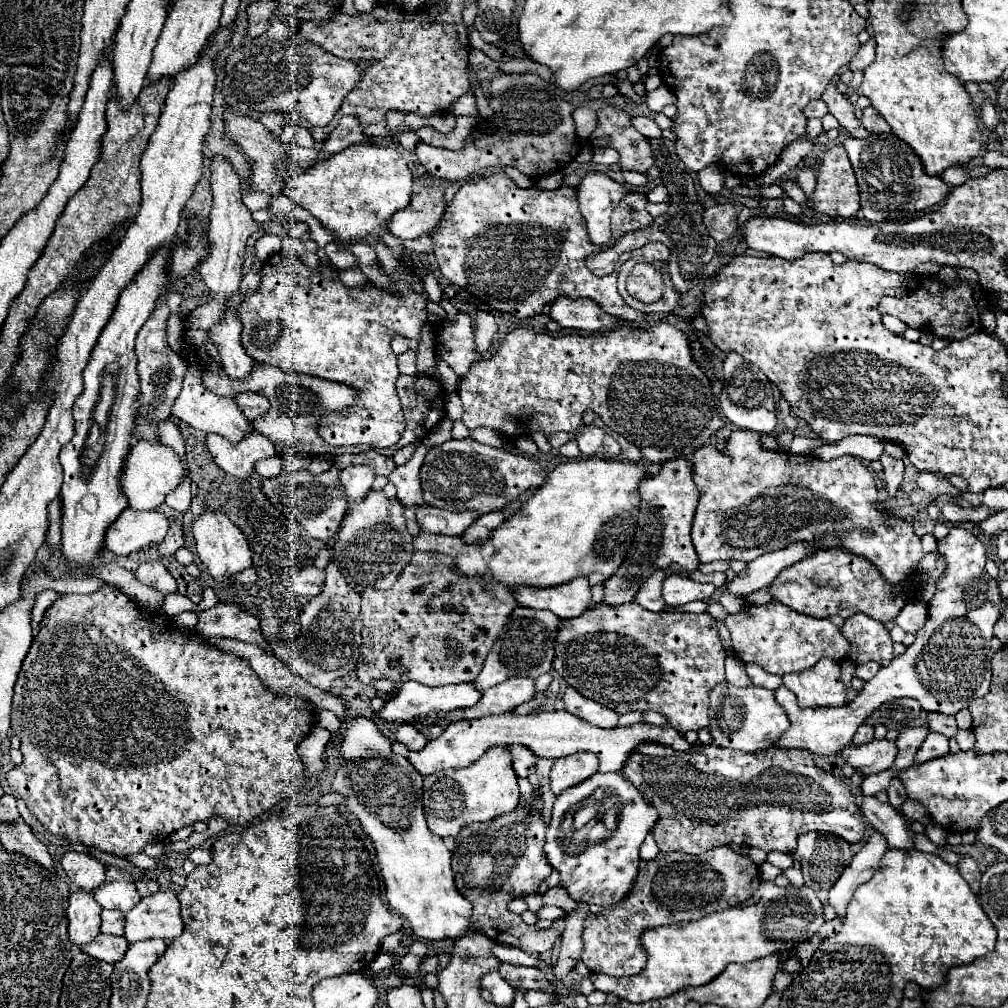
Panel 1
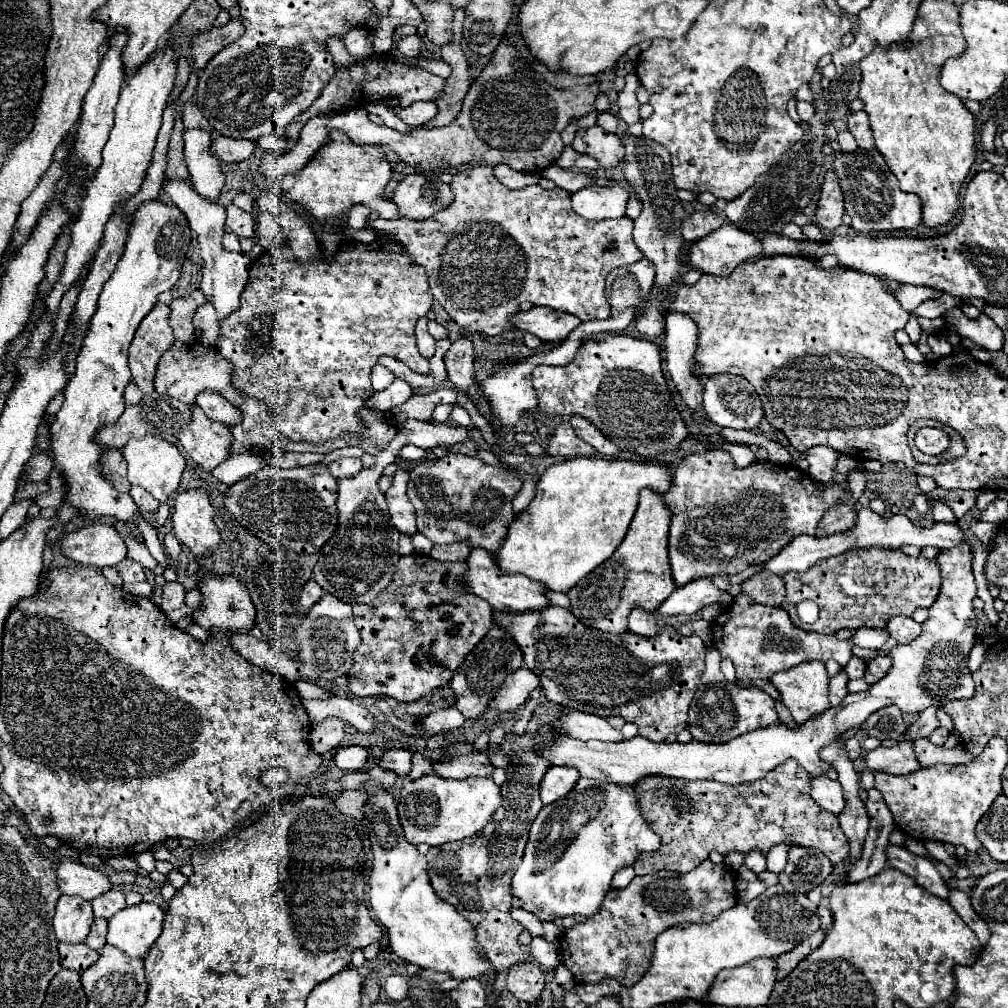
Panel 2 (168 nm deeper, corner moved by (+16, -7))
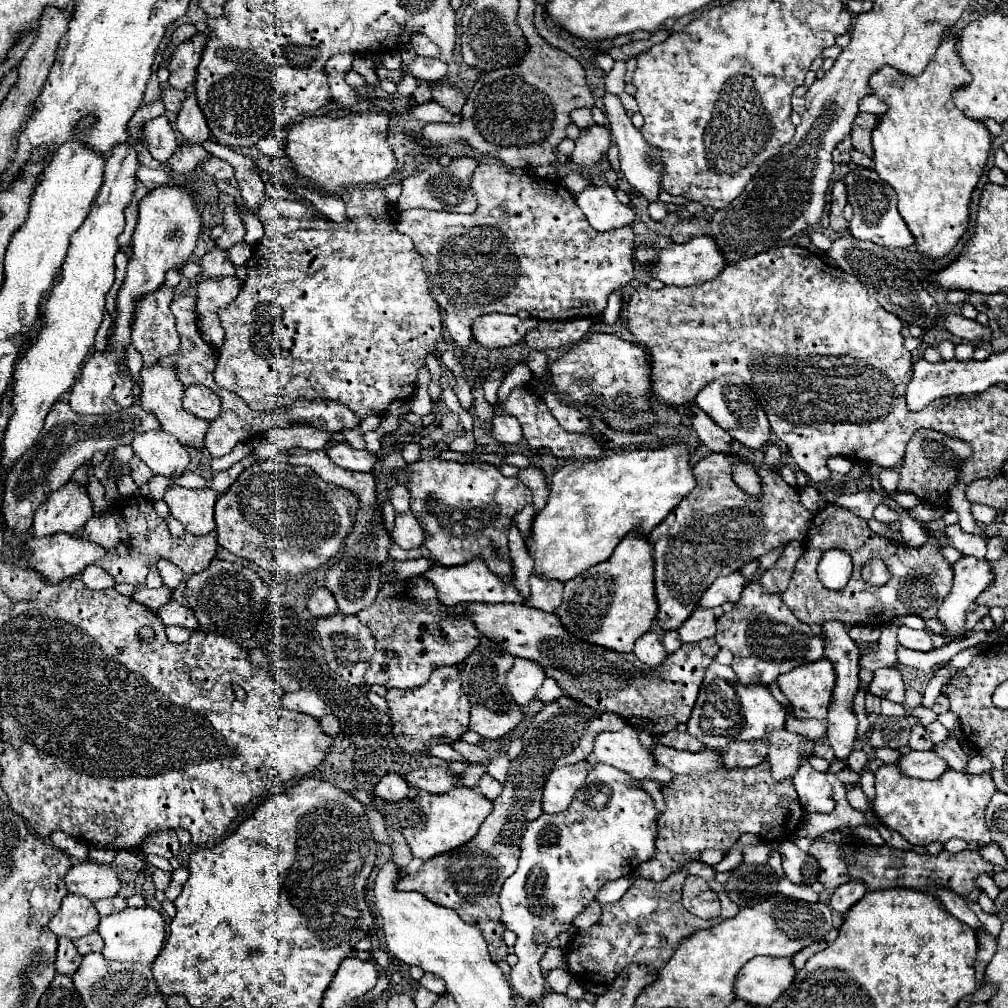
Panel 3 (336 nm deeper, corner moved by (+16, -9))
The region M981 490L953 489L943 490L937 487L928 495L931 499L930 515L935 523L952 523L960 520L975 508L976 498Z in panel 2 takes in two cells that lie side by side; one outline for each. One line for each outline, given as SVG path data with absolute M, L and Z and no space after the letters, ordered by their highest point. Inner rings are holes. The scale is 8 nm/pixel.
M937 487L928 495L931 501L944 502L954 513L955 521L960 520L965 514L975 508L976 498L981 490L953 489L943 490Z
M931 501L930 515L935 523L952 523L955 521L955 516L951 508L941 501Z

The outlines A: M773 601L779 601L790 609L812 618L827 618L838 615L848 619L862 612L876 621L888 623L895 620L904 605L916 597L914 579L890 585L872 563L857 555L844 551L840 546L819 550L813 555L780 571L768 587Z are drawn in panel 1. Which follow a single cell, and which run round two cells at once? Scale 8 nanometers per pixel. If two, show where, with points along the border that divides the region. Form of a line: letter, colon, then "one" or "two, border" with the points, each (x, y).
A: one

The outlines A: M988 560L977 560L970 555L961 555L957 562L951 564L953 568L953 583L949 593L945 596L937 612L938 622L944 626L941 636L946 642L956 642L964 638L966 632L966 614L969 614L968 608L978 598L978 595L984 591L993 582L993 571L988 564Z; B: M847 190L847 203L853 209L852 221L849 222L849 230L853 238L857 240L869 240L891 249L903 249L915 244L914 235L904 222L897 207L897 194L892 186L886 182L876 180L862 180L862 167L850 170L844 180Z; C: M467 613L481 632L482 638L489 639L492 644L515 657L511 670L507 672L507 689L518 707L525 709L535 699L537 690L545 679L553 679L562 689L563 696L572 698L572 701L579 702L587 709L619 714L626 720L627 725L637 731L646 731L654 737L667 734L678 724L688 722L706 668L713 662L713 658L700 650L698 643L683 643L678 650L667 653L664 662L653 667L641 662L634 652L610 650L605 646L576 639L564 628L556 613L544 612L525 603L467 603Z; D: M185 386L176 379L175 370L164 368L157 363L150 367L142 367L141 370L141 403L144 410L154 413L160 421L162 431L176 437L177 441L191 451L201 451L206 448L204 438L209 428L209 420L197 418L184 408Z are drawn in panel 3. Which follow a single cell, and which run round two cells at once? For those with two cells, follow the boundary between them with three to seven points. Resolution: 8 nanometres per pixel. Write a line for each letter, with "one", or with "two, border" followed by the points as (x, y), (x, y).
A: one
B: one
C: two, border (515, 657), (524, 657), (535, 661), (542, 668), (547, 678)
D: one

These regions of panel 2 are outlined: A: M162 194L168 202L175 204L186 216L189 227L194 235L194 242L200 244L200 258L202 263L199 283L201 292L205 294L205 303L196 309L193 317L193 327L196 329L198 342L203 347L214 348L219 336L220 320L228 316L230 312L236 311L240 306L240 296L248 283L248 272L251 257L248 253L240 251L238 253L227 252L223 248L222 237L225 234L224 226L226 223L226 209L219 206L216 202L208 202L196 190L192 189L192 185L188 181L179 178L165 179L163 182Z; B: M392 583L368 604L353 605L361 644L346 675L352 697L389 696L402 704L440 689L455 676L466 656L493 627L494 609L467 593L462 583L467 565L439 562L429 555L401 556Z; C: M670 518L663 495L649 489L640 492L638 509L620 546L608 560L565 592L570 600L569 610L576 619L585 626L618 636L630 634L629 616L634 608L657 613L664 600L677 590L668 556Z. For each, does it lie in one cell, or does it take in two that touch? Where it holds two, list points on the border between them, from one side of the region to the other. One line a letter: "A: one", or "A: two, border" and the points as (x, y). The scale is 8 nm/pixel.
A: one
B: one
C: one

